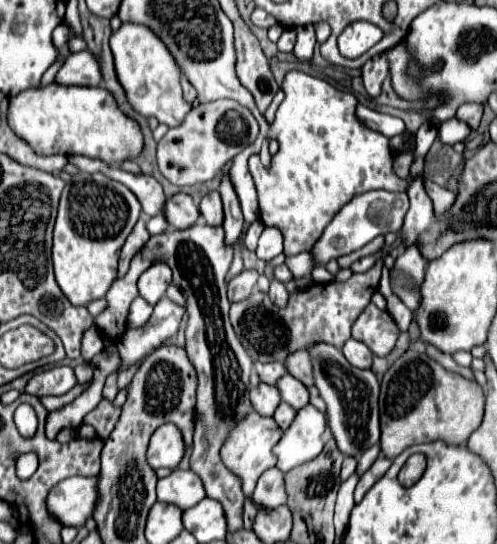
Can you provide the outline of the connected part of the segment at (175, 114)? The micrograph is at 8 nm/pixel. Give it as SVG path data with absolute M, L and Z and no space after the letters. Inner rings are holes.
M123 23L119 31L111 35L111 51L117 79L125 89L131 107L145 119L155 117L159 123L165 123L167 127L177 127L181 119L191 111L191 105L183 101L179 85L181 73L163 41L147 27L135 23Z

